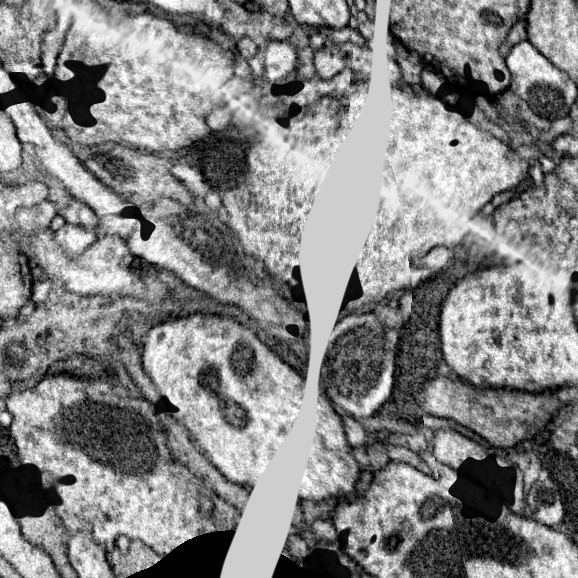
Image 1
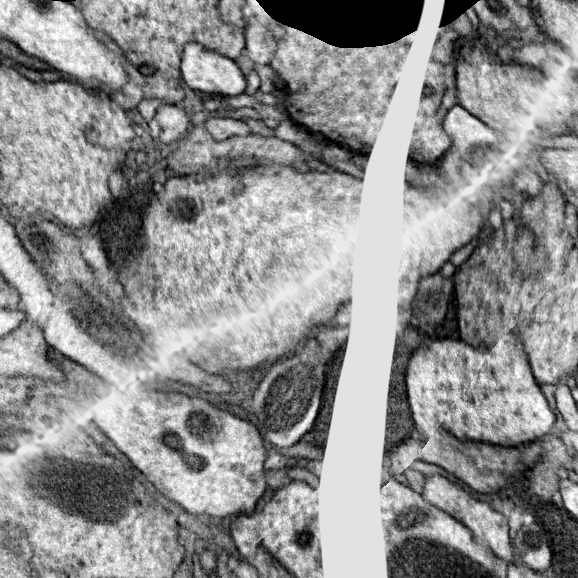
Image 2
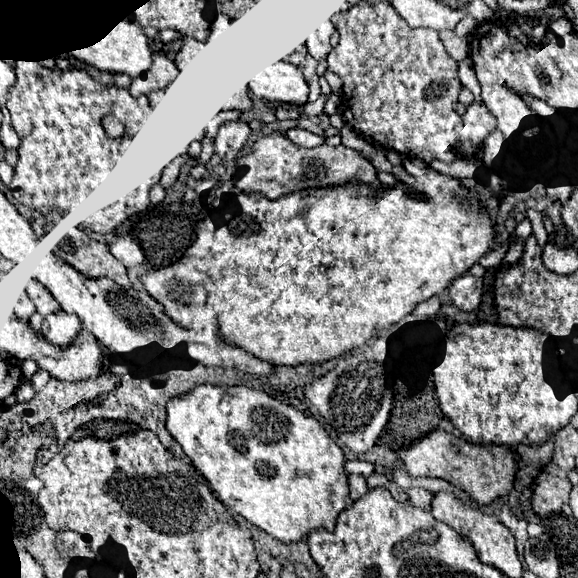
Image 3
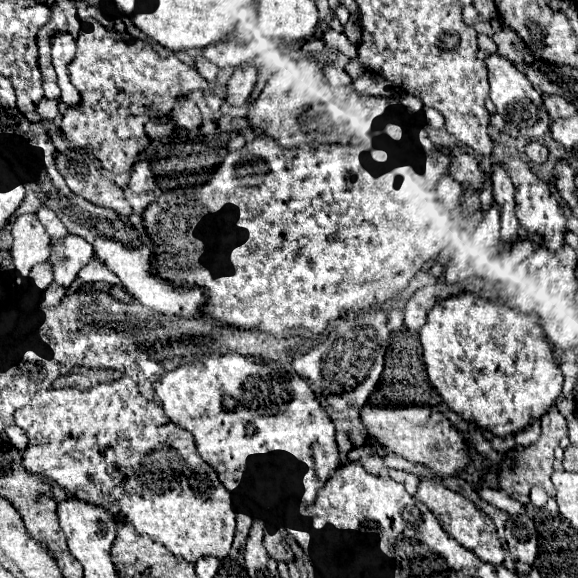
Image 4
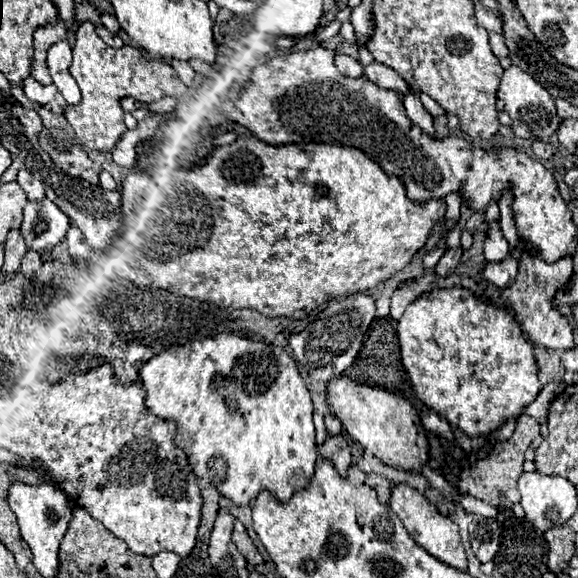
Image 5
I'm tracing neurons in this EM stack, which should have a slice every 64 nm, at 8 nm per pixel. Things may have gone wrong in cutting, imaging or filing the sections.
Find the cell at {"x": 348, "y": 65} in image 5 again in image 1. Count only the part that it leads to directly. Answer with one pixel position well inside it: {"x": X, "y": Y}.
{"x": 330, "y": 61}

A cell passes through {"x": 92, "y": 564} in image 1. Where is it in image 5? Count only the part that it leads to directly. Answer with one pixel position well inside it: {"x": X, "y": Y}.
{"x": 43, "y": 513}

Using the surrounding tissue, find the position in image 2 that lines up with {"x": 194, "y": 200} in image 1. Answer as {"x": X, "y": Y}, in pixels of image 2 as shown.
{"x": 99, "y": 291}

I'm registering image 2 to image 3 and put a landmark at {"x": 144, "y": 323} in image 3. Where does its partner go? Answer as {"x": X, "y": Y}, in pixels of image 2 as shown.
{"x": 91, "y": 320}

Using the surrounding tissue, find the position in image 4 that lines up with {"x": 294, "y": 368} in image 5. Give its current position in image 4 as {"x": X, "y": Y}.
{"x": 314, "y": 393}

